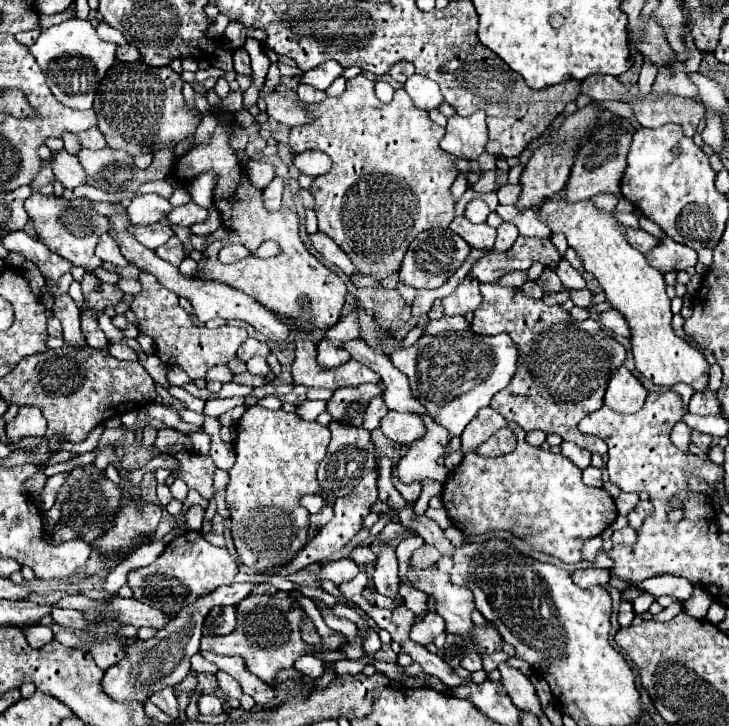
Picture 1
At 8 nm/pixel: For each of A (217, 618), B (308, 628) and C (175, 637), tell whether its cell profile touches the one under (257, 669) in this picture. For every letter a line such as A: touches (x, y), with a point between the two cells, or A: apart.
A: touches (221, 635)
B: touches (303, 639)
C: touches (199, 642)

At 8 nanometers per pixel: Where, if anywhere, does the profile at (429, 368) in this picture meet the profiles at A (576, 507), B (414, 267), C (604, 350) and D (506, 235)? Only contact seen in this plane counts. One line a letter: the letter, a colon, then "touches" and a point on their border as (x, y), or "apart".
A: touches (472, 419)
B: apart
C: touches (518, 359)
D: apart

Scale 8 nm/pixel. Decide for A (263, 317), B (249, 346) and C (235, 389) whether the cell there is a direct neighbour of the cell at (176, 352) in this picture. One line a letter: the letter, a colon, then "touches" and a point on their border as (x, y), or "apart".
A: touches (159, 282)
B: touches (239, 346)
C: apart

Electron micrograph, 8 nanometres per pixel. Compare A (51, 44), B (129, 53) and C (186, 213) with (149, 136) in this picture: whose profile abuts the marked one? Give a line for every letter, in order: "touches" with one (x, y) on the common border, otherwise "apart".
A: touches (99, 84)
B: touches (127, 62)
C: apart

